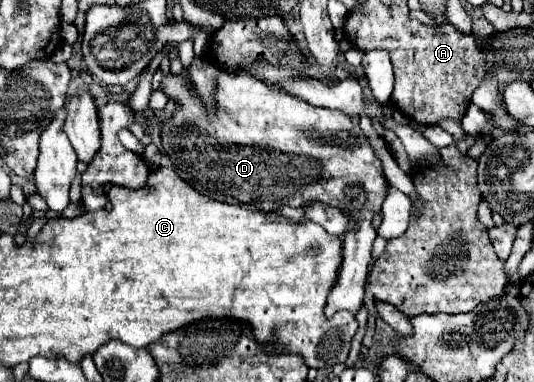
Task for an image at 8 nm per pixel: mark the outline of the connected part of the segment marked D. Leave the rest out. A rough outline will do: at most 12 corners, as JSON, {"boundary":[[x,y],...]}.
{"boundary":[[244,71],[182,75],[174,169],[258,211],[318,201],[344,235],[324,307],[356,315],[388,191],[360,127]]}

